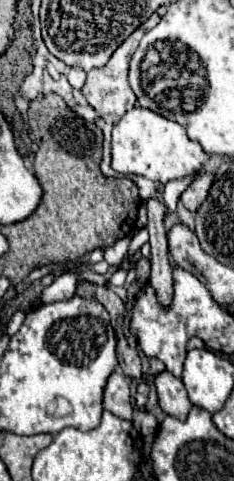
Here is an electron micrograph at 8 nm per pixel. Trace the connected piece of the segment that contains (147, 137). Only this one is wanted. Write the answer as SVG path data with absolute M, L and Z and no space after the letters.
M132 107L112 129L112 169L118 173L142 175L146 179L168 183L170 179L182 179L204 167L208 155L198 141L192 141L186 135L186 129L176 121L164 119L162 115L144 109Z

